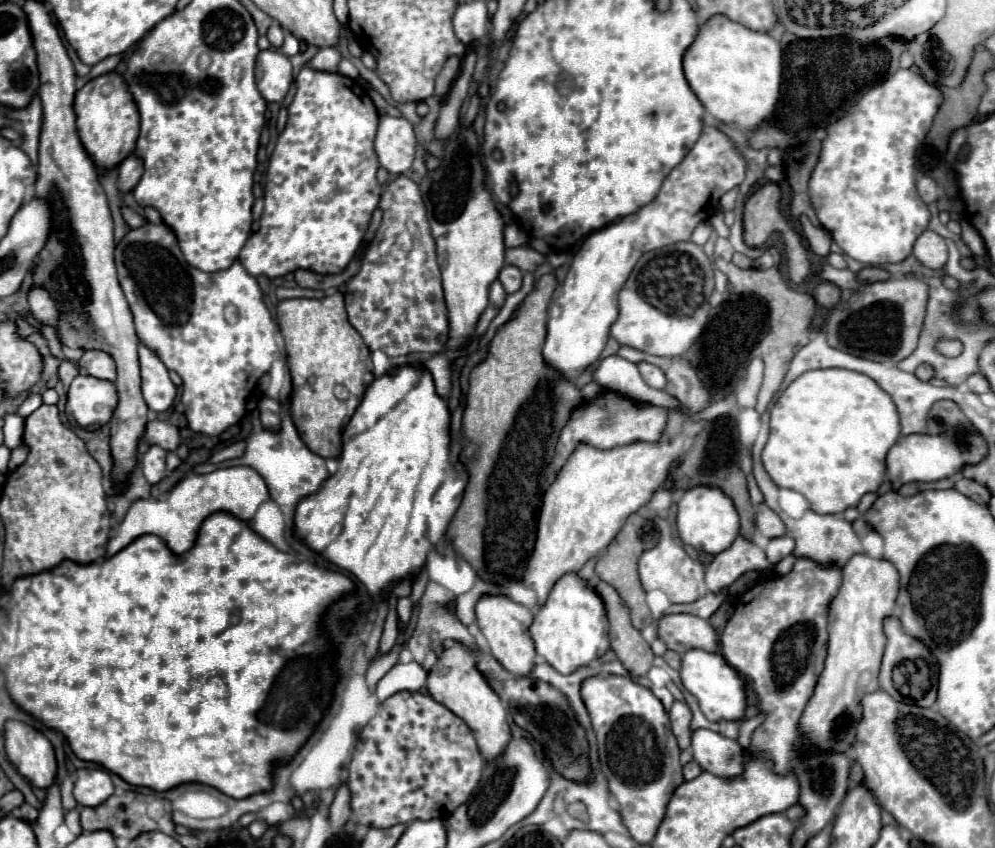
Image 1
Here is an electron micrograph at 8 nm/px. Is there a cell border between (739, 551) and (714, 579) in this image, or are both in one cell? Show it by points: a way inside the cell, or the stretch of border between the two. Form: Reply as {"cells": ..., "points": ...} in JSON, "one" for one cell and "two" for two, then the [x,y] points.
{"cells":"one","points":[[724,565]]}

